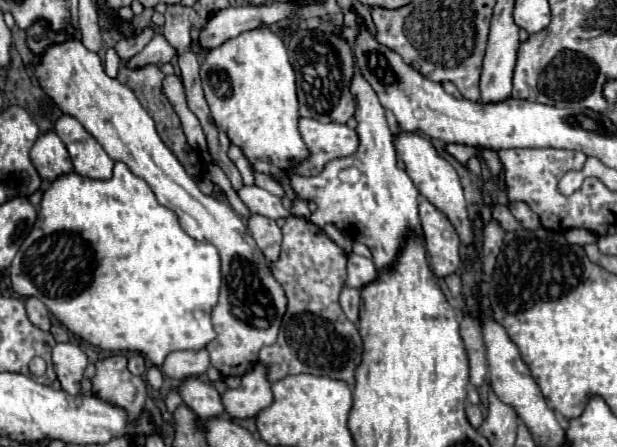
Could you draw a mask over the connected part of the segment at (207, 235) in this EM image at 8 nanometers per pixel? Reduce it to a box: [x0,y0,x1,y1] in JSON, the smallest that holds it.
[36,39,288,377]

